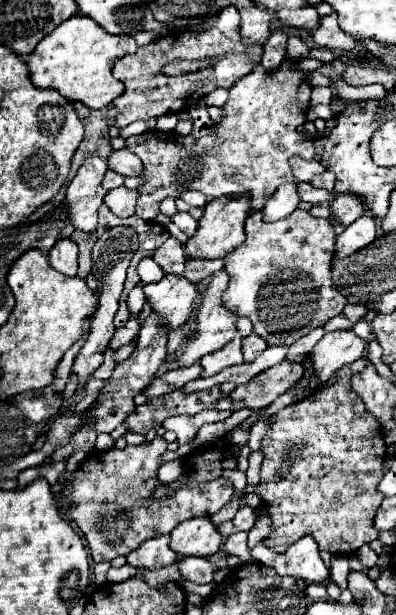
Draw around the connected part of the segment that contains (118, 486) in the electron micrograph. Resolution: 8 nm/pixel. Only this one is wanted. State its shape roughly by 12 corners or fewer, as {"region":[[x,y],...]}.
{"region":[[167,442],[93,450],[59,496],[95,562],[231,502],[221,478],[153,500]]}

